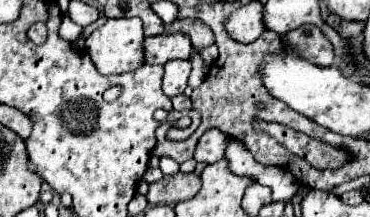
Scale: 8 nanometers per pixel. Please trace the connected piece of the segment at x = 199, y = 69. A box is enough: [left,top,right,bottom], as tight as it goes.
[189,52,207,88]

